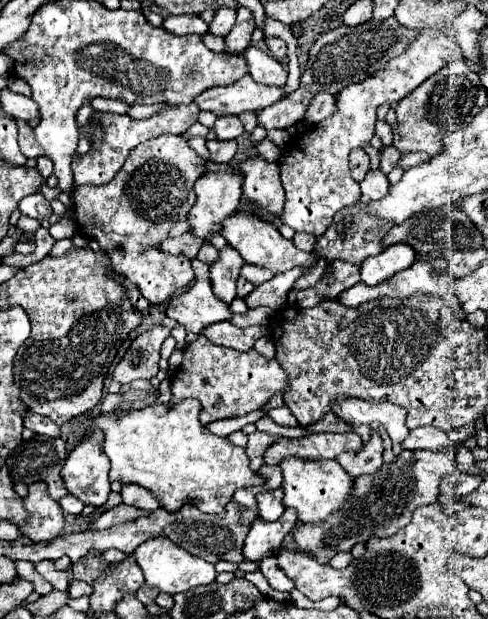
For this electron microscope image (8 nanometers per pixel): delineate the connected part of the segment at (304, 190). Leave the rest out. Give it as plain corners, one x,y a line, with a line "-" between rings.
421,28
405,50
407,52
403,52
401,56
389,60
383,70
377,70
373,76
361,82
345,86
335,96
337,110
285,148
285,154
279,160
279,168
287,202
279,218
295,232
321,236
331,226
333,216
341,208
359,202
361,192
359,184
351,178
349,172
349,154
351,150
363,148
371,142
375,134
377,106
403,100
403,96
409,96
419,84
423,84
445,64
463,60
461,48
435,28

